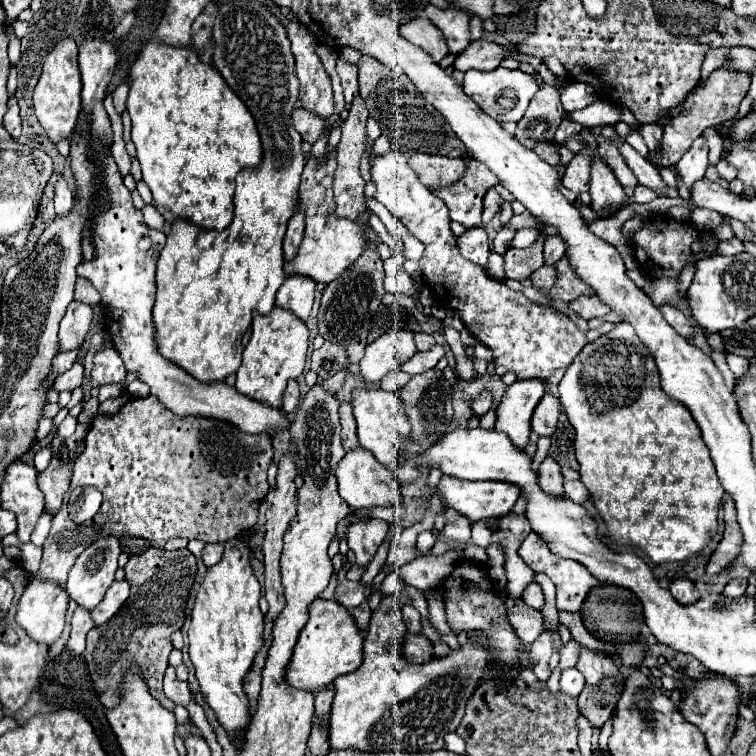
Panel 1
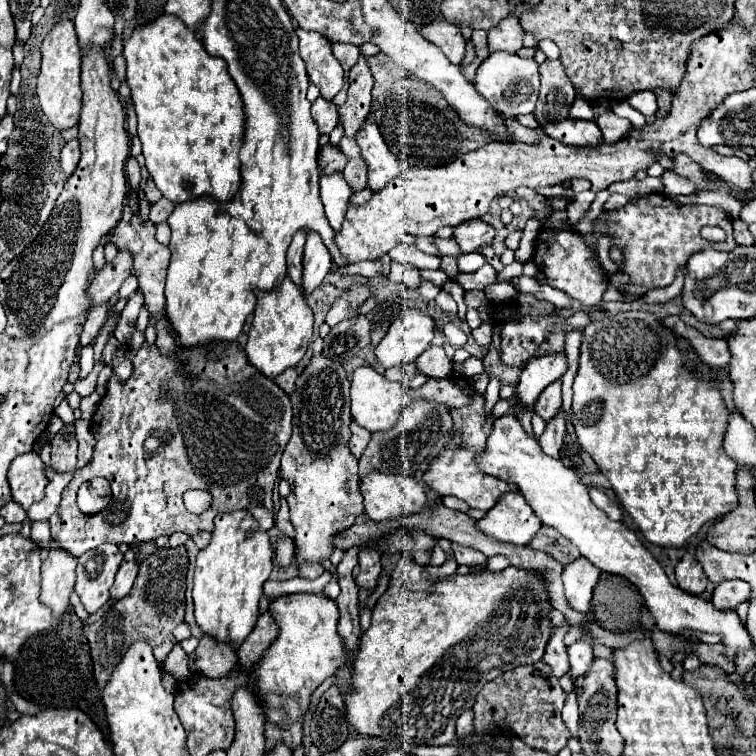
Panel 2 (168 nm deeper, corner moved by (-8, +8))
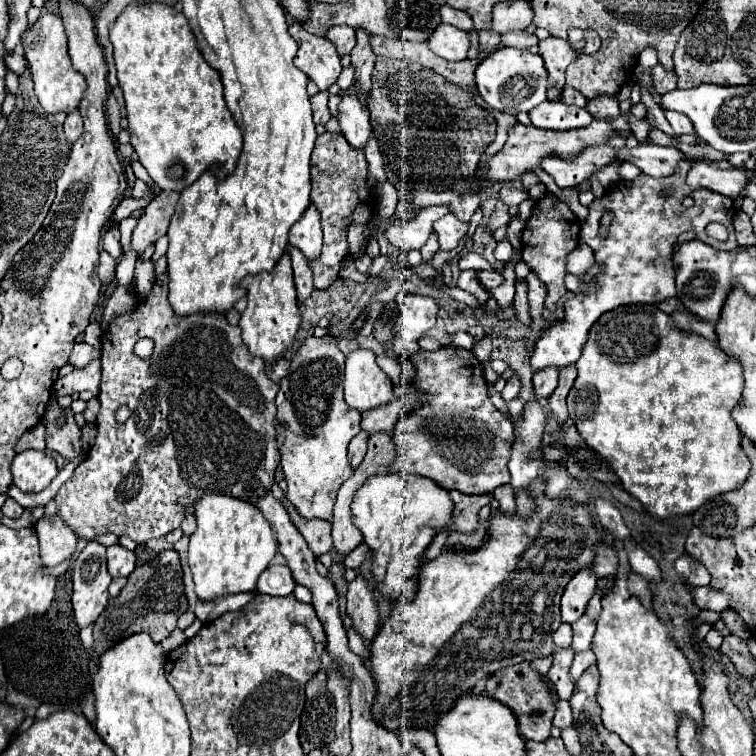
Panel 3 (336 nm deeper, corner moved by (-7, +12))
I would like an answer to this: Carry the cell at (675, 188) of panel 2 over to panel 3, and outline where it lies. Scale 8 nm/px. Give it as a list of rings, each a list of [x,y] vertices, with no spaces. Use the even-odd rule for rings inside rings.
[[[704,160],[696,162],[696,166],[688,172],[686,176],[686,184],[690,188],[706,188],[712,190],[716,194],[728,196],[728,198],[736,198],[738,194],[742,194],[746,180],[750,178],[750,170],[744,172],[744,168],[732,168],[732,170],[720,170],[714,168],[710,164],[706,164]]]

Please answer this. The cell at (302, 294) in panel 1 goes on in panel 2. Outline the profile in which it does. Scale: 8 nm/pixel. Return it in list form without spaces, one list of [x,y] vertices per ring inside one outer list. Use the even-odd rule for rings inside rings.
[[[307,232],[303,256],[303,290],[313,292],[331,270],[331,256],[317,232]]]

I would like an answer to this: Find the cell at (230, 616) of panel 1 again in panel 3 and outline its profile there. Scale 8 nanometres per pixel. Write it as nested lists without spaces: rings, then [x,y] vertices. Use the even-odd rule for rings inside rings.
[[[208,494],[196,502],[198,528],[190,536],[190,570],[196,584],[196,596],[212,602],[220,596],[240,594],[256,588],[260,574],[270,566],[276,554],[276,540],[262,512],[232,496]]]

